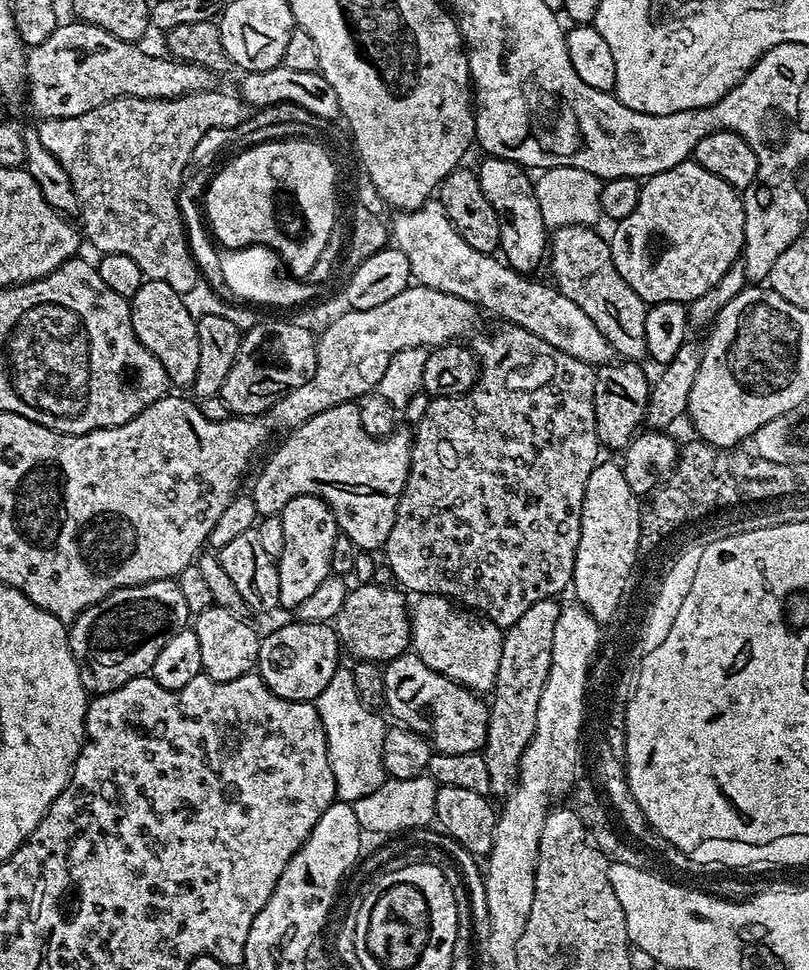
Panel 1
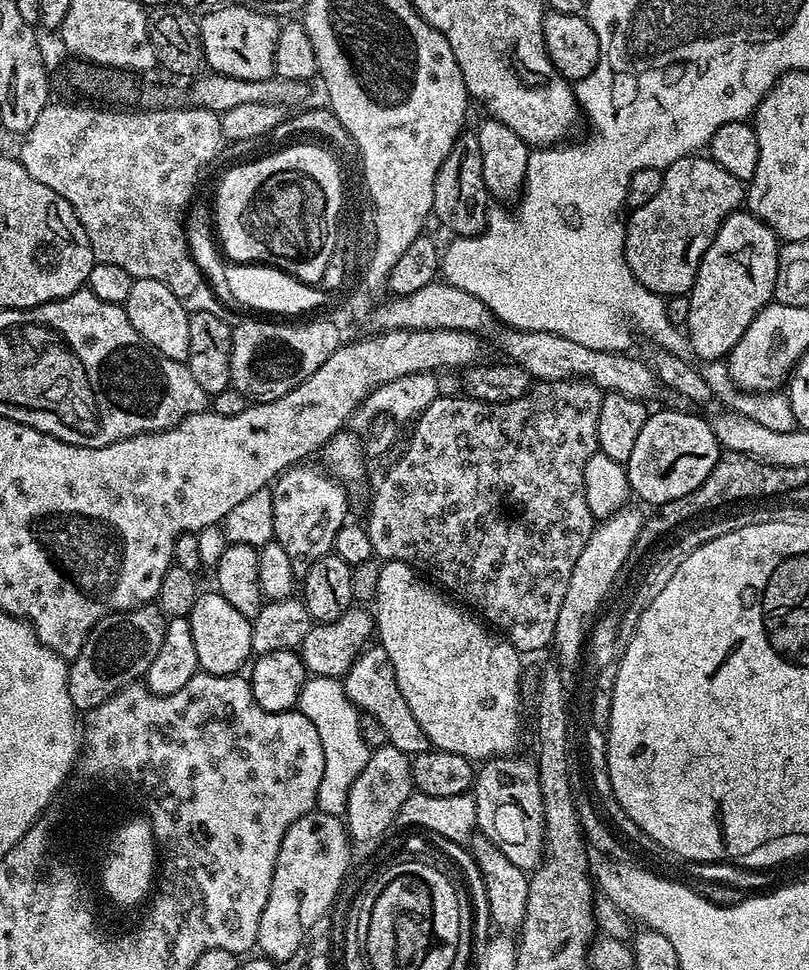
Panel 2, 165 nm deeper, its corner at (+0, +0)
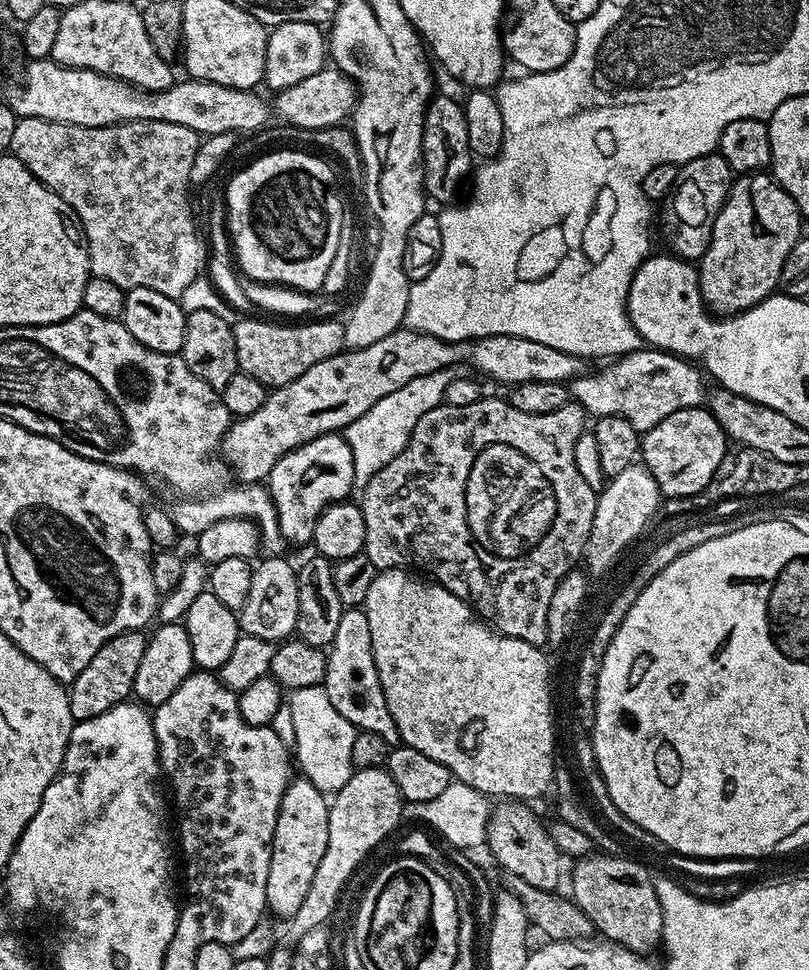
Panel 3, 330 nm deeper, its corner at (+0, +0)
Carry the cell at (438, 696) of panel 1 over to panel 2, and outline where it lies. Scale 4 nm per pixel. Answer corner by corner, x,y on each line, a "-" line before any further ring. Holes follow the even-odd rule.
379,646
364,648
345,673
342,683
350,702
357,710
361,713
369,712
374,714
374,718
378,718
378,723
386,729
389,744
409,754
428,751
430,745
426,734
418,726
418,718
410,714
410,706
406,706
402,690
398,690
398,682
394,678
394,666
384,648

